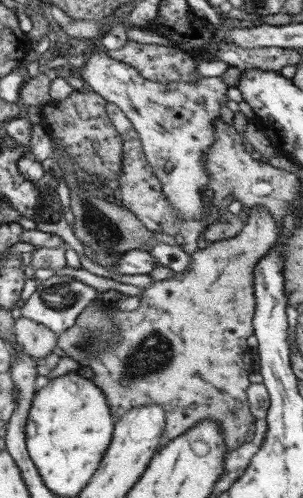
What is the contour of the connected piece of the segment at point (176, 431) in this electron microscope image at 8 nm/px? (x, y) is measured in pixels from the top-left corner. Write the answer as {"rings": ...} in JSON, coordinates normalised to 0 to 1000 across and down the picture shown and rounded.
{"rings":[[[835,416],[805,430],[809,454],[772,476],[683,488],[677,498],[647,498],[627,514],[611,544],[581,546],[564,558],[515,562],[495,574],[465,576],[465,612],[439,624],[396,622],[383,606],[356,596],[343,622],[366,622],[373,651],[393,663],[393,685],[314,717],[267,721],[264,731],[300,739],[300,763],[347,789],[353,811],[380,845],[396,833],[452,819],[518,811],[545,827],[545,863],[525,882],[518,908],[574,880],[611,871],[650,847],[696,839],[729,855],[743,880],[749,914],[809,890],[828,851],[845,847],[822,819],[812,783],[822,779],[822,751],[845,743],[838,703],[815,693],[815,679],[835,675],[835,631],[842,592],[835,542],[842,532],[911,486],[921,456],[865,416]]]}

